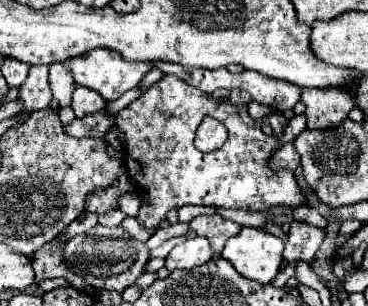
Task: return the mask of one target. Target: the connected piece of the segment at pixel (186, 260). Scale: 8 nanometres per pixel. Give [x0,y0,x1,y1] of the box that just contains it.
[165,237,213,271]

